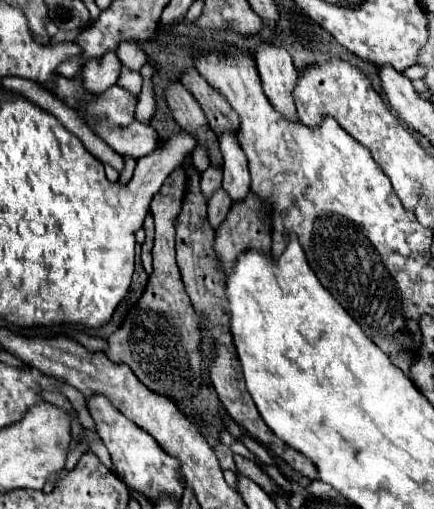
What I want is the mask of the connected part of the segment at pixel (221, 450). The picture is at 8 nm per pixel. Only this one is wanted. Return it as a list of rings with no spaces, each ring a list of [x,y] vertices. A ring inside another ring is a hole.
[[[219,444],[219,446],[215,448],[215,454],[217,454],[219,464],[221,464],[223,470],[233,470],[233,472],[237,470],[237,468],[235,468],[235,462],[233,462],[233,454],[231,454],[231,450],[229,450],[227,446]]]

